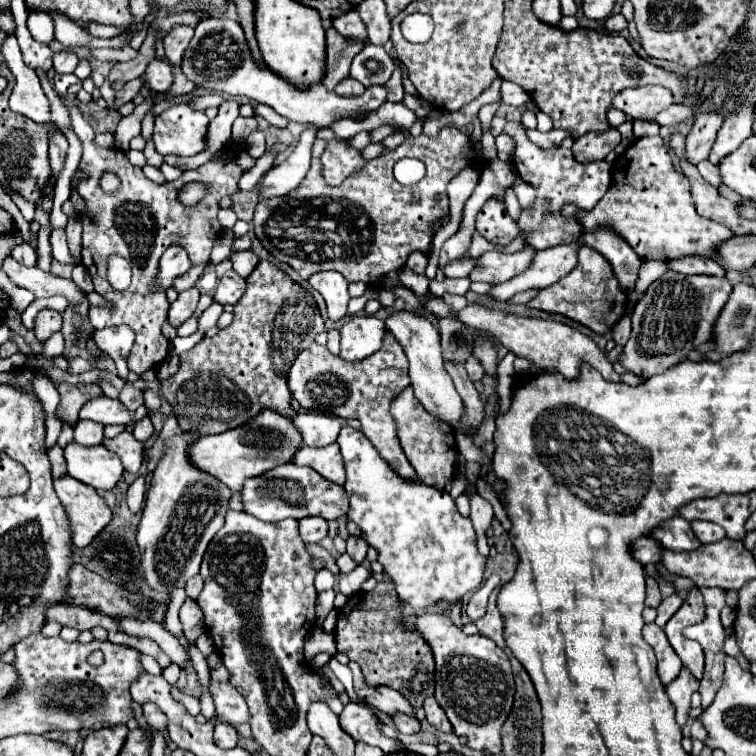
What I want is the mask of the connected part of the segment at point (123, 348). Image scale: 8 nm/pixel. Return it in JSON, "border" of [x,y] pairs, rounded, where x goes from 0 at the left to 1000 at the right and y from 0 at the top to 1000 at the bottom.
{"border":[[[143,433],[143,435],[135,435],[135,438],[124,438],[122,448],[127,451],[127,456],[135,464],[140,464],[151,475],[151,480],[156,483],[156,499],[164,507],[172,507],[169,504],[167,470],[169,470],[169,462],[175,462],[175,454],[177,454],[175,435],[169,435],[169,433]]]}

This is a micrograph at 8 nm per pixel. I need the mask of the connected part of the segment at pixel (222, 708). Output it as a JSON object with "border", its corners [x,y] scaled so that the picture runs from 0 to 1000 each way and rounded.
{"border":[[[299,901],[299,903],[278,903],[278,917],[283,922],[286,933],[286,948],[304,956],[317,959],[331,954],[331,938],[323,927],[323,922]]]}

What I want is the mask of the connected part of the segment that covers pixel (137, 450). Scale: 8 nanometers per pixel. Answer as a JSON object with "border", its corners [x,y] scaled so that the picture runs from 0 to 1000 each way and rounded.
{"border":[[[161,570],[159,575],[153,575],[148,581],[138,581],[135,589],[159,604],[159,610],[169,626],[183,626],[185,612],[188,612],[188,586],[180,583],[175,573]]]}

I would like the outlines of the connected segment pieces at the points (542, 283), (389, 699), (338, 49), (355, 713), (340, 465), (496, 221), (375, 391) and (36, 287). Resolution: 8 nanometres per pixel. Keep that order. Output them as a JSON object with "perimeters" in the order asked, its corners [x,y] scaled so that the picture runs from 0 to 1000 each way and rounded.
{"perimeters":[[[[757,319],[749,324],[743,321],[735,327],[712,332],[709,343],[698,358],[677,366],[669,374],[656,377],[653,382],[648,382],[648,390],[659,398],[669,398],[669,396],[680,393],[683,388],[696,385],[701,380],[720,382],[720,380],[735,374],[741,366],[751,364],[751,358],[757,358],[762,353],[765,329],[767,329],[767,319]]],[[[463,874],[460,882],[463,882],[466,890],[468,890],[468,911],[471,911],[471,917],[474,917],[487,933],[497,935],[503,943],[508,943],[508,946],[513,946],[513,948],[521,946],[524,940],[548,946],[548,938],[545,938],[545,933],[540,930],[540,925],[532,922],[524,911],[516,911],[516,909],[511,909],[511,906],[489,909],[489,906],[484,903],[476,882],[474,882],[471,877]]],[[[442,36],[431,38],[431,97],[429,97],[426,110],[434,120],[439,120],[452,104],[460,102],[466,75],[479,62],[481,62],[481,57],[460,54]]],[[[471,930],[455,933],[455,938],[450,943],[450,962],[463,975],[468,975],[471,980],[497,985],[508,996],[521,996],[524,988],[526,988],[524,978],[513,978],[503,970],[503,964],[497,959],[497,951],[484,933],[471,933]]],[[[437,586],[431,591],[399,589],[389,599],[386,612],[413,618],[439,639],[447,639],[447,642],[455,639],[455,610],[450,604],[450,594],[444,586]]],[[[646,263],[635,276],[630,284],[630,303],[656,327],[675,324],[675,319],[685,311],[683,292],[669,282],[667,269],[656,263]]],[[[513,440],[508,446],[508,456],[503,467],[495,467],[492,472],[484,472],[474,480],[450,478],[450,472],[439,470],[434,459],[421,456],[418,451],[402,462],[381,496],[381,512],[389,528],[410,544],[429,544],[442,546],[452,554],[474,554],[479,560],[479,573],[497,589],[500,599],[532,628],[532,631],[550,631],[545,615],[540,615],[540,607],[534,604],[534,597],[529,594],[529,583],[524,578],[524,560],[519,557],[519,549],[513,546],[513,536],[529,515],[540,512],[540,475],[526,451]]],[[[13,337],[3,348],[3,358],[13,366],[16,374],[42,385],[48,393],[85,390],[98,403],[103,403],[106,396],[108,396],[108,382],[101,380],[93,369],[74,366],[69,361],[50,356],[50,353],[32,353],[21,343],[16,343]]]]}

